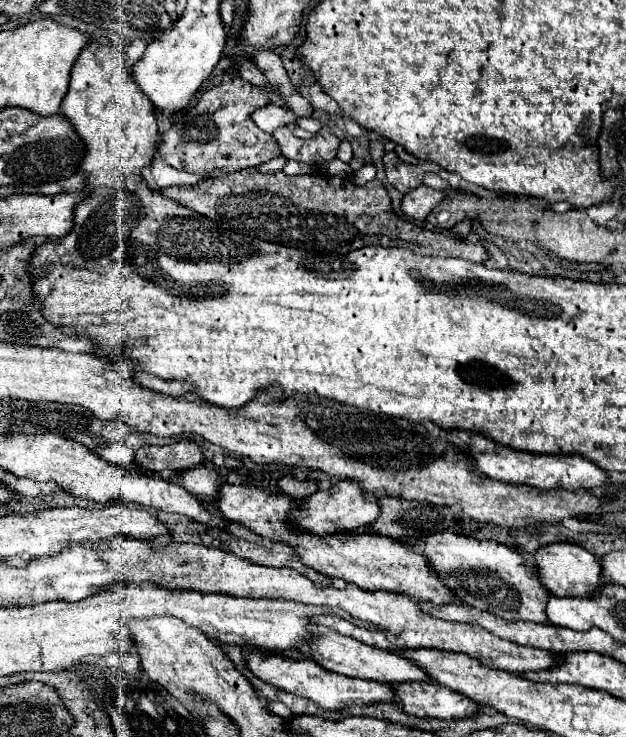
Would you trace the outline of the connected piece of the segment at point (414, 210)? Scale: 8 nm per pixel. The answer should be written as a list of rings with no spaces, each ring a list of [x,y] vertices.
[[[420,186],[412,192],[408,192],[404,196],[404,202],[402,202],[402,210],[408,218],[416,218],[416,220],[424,220],[438,204],[442,204],[450,194],[446,192],[438,192],[438,190],[432,190],[428,186]]]

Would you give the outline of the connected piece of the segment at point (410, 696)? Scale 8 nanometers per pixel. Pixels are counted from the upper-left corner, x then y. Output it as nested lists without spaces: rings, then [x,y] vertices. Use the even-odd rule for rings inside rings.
[[[436,682],[390,684],[398,706],[418,718],[470,718],[480,706]]]

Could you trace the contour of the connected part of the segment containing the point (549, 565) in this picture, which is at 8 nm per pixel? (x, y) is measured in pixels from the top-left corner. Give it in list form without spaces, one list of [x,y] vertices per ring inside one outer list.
[[[556,542],[540,546],[534,552],[534,562],[538,570],[538,580],[548,588],[554,596],[588,596],[596,592],[602,584],[602,570],[596,556],[572,542]]]

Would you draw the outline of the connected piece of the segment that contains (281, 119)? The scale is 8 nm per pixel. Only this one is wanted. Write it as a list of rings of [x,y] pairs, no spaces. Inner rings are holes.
[[[270,104],[270,106],[258,108],[252,114],[252,120],[258,124],[258,128],[262,128],[268,134],[272,134],[276,128],[296,122],[296,114],[286,106],[272,106]]]

